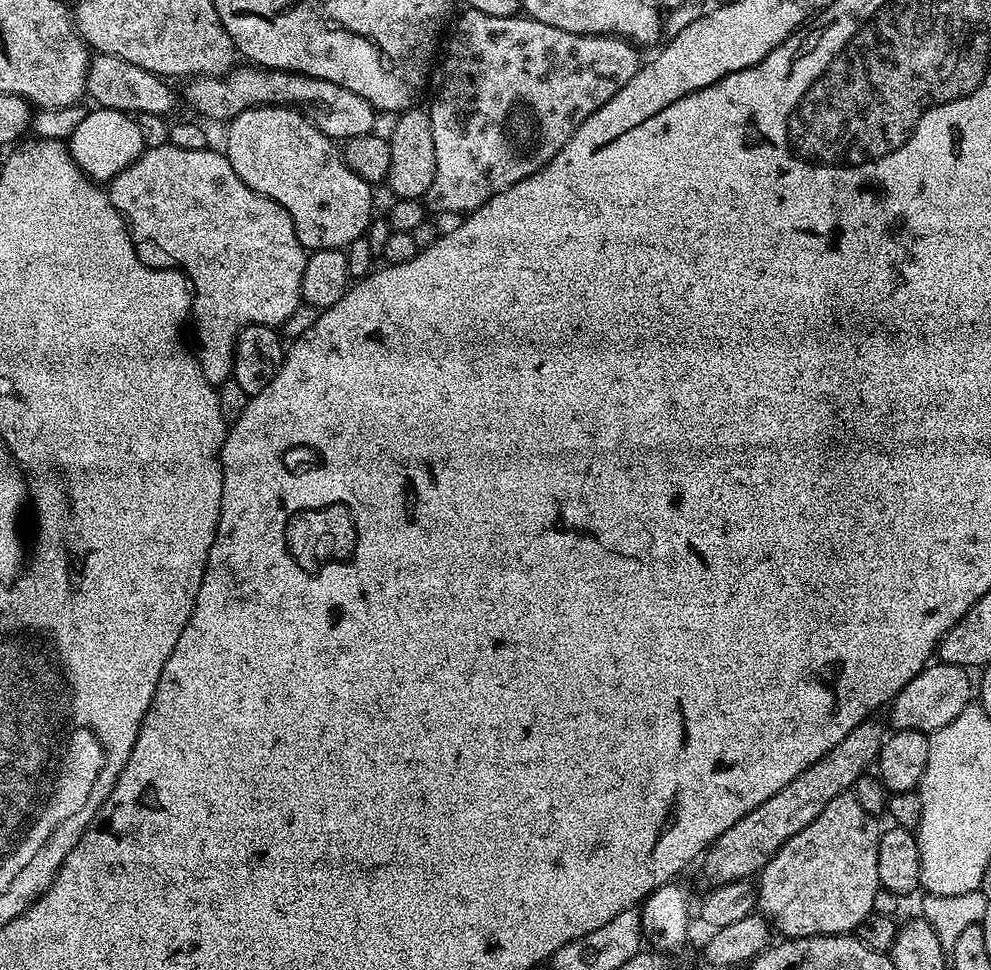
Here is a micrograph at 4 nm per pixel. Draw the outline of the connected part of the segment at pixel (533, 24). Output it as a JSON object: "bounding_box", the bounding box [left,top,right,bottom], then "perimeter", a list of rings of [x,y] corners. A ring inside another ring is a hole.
{"bounding_box":[426,8,642,214],"perimeter":[[[473,8],[461,13],[460,17],[459,15],[455,17],[456,29],[453,30],[452,37],[448,40],[448,49],[444,52],[444,69],[440,72],[440,85],[432,96],[432,105],[427,105],[426,108],[430,118],[430,130],[434,130],[434,158],[436,159],[434,182],[430,186],[426,200],[429,205],[436,204],[440,212],[467,214],[478,210],[486,201],[494,198],[494,194],[522,182],[522,178],[530,178],[538,170],[542,170],[542,166],[549,164],[554,154],[558,154],[558,150],[566,146],[570,134],[574,134],[574,130],[578,130],[578,126],[582,126],[582,122],[586,122],[586,118],[590,118],[594,110],[606,106],[606,102],[610,102],[610,98],[614,98],[614,94],[618,94],[618,90],[622,90],[622,86],[626,86],[626,82],[634,78],[634,74],[640,69],[642,57],[636,53],[639,52],[637,45],[630,40],[624,40],[621,36],[570,34],[570,30],[558,30],[558,26],[546,26],[546,22],[533,20],[527,14],[517,14],[510,18],[494,18]]]}

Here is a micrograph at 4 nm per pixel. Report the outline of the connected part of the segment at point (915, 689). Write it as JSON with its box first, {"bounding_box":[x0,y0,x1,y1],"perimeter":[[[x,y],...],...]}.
{"bounding_box":[892,662,974,734],"perimeter":[[[943,662],[933,663],[923,668],[913,680],[906,682],[906,686],[893,698],[892,728],[896,730],[918,730],[925,734],[937,732],[946,722],[954,722],[966,706],[974,700],[974,680],[967,671],[953,664]]]}

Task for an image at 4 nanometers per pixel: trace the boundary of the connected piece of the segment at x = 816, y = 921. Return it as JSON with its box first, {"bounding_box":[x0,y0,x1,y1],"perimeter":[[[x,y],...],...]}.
{"bounding_box":[758,794,882,938],"perimeter":[[[845,794],[834,798],[830,802],[830,806],[826,806],[826,810],[822,810],[822,814],[818,814],[818,818],[814,818],[814,822],[810,822],[810,826],[806,826],[806,830],[798,830],[798,834],[794,834],[794,838],[790,838],[779,848],[774,854],[774,858],[770,858],[770,862],[766,862],[764,869],[758,873],[759,915],[763,916],[772,925],[773,929],[784,938],[795,938],[797,936],[842,936],[855,933],[860,925],[869,916],[873,915],[874,894],[878,894],[878,890],[881,888],[880,879],[878,878],[878,842],[880,841],[882,828],[881,825],[878,826],[876,823],[878,823],[877,817],[871,816],[866,810],[862,810],[862,806],[858,806],[855,795]]]}

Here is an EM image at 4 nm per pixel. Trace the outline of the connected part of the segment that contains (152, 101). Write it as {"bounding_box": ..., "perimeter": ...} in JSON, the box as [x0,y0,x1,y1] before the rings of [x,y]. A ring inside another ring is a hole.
{"bounding_box":[86,54,178,116],"perimeter":[[[99,54],[91,57],[88,66],[88,87],[86,89],[87,99],[93,105],[109,108],[110,110],[118,110],[119,112],[127,112],[129,114],[137,114],[141,112],[144,116],[164,116],[167,112],[172,112],[176,108],[176,100],[178,104],[178,96],[172,93],[172,88],[167,79],[163,76],[156,76],[150,70],[142,70],[142,66],[134,66],[134,62],[126,62],[126,58],[118,58],[117,56],[102,56]]]}

